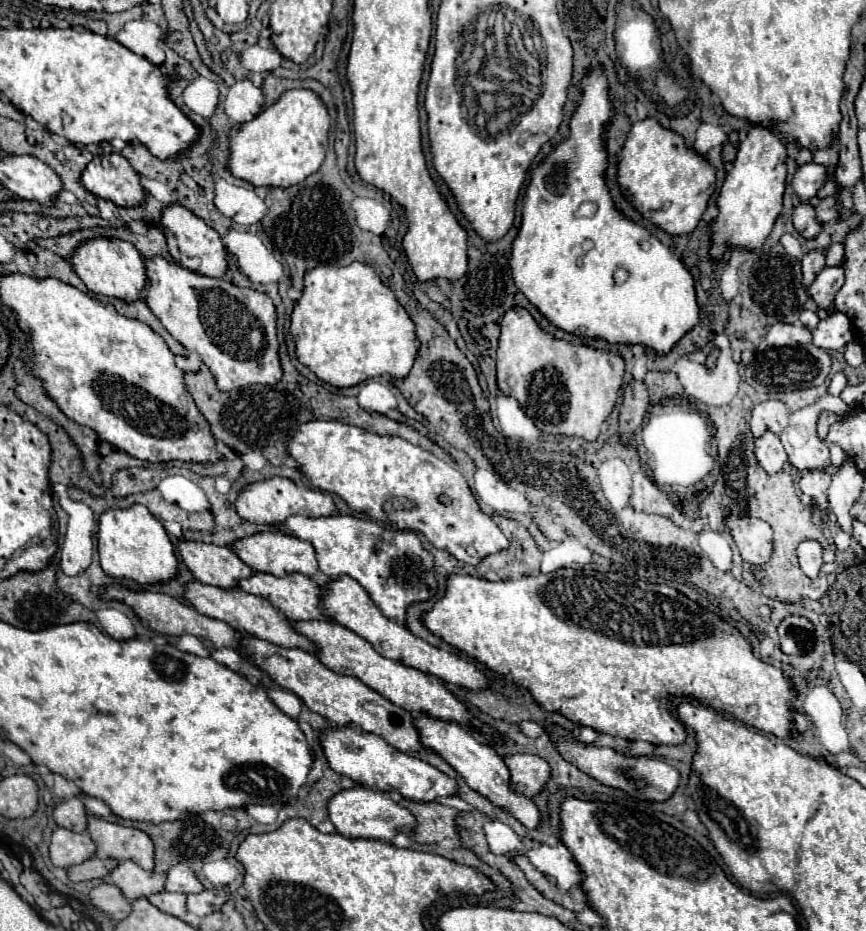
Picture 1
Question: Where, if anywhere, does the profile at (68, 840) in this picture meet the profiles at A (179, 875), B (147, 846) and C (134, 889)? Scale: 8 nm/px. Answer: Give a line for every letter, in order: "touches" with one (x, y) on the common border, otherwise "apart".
A: apart
B: touches (92, 841)
C: apart

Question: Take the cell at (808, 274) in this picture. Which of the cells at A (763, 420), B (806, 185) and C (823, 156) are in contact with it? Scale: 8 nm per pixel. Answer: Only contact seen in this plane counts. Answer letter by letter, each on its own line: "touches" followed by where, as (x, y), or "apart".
A: apart
B: apart
C: apart

